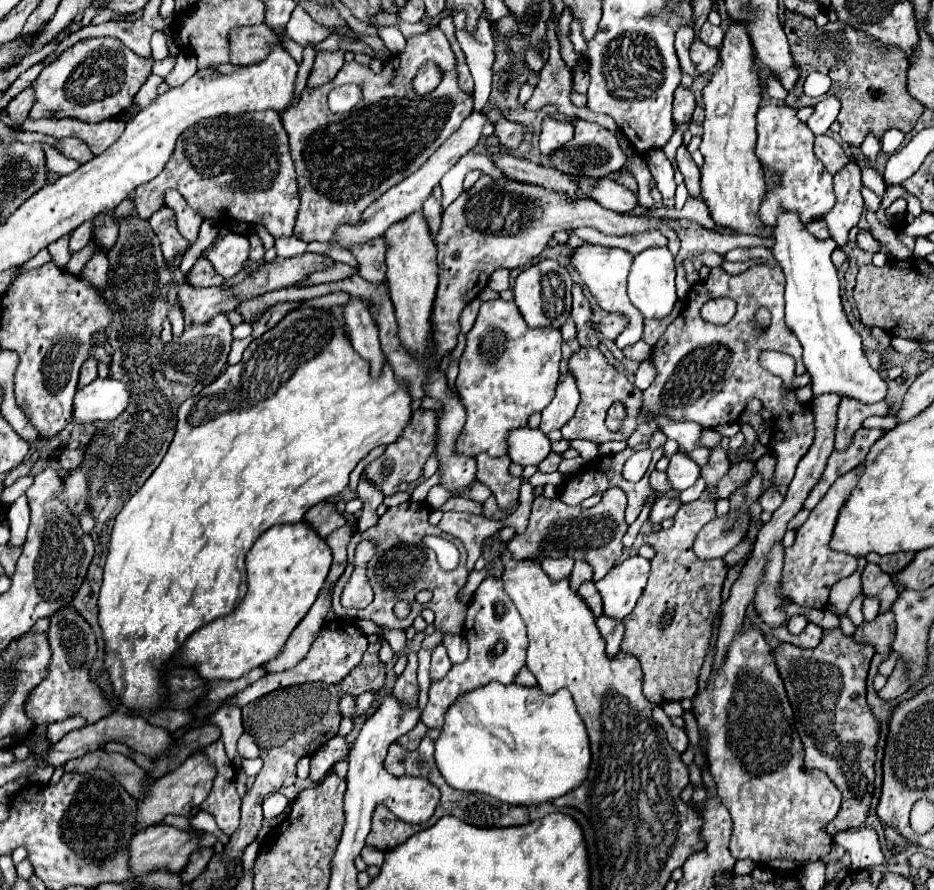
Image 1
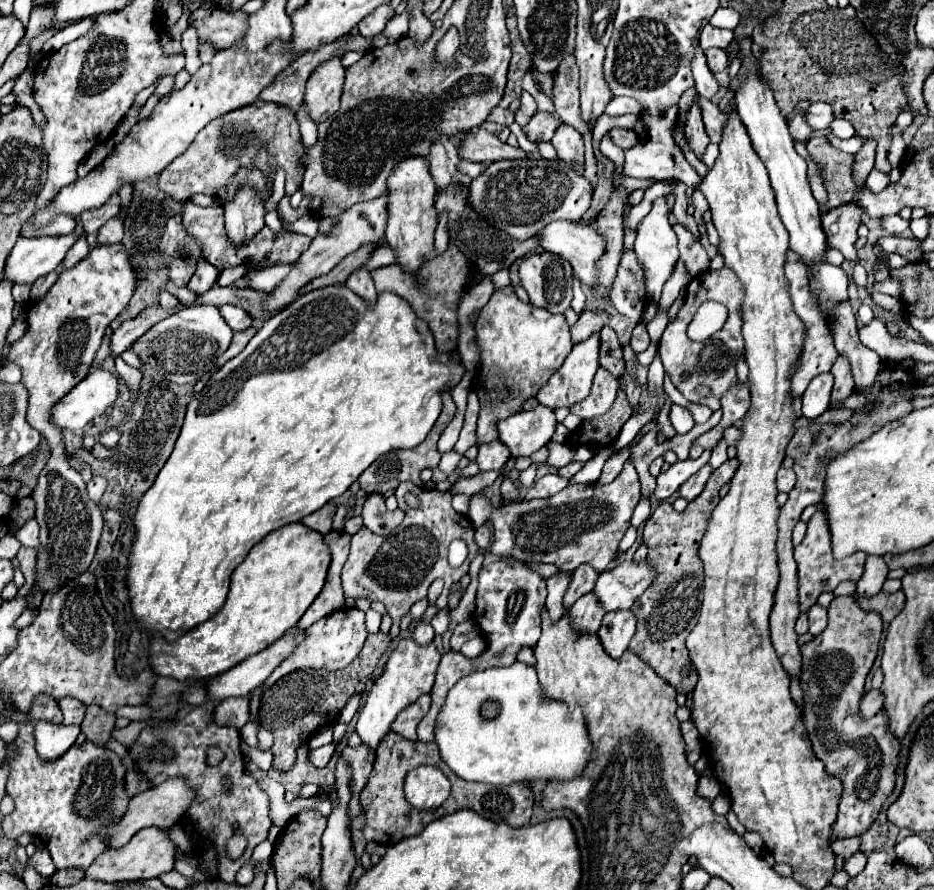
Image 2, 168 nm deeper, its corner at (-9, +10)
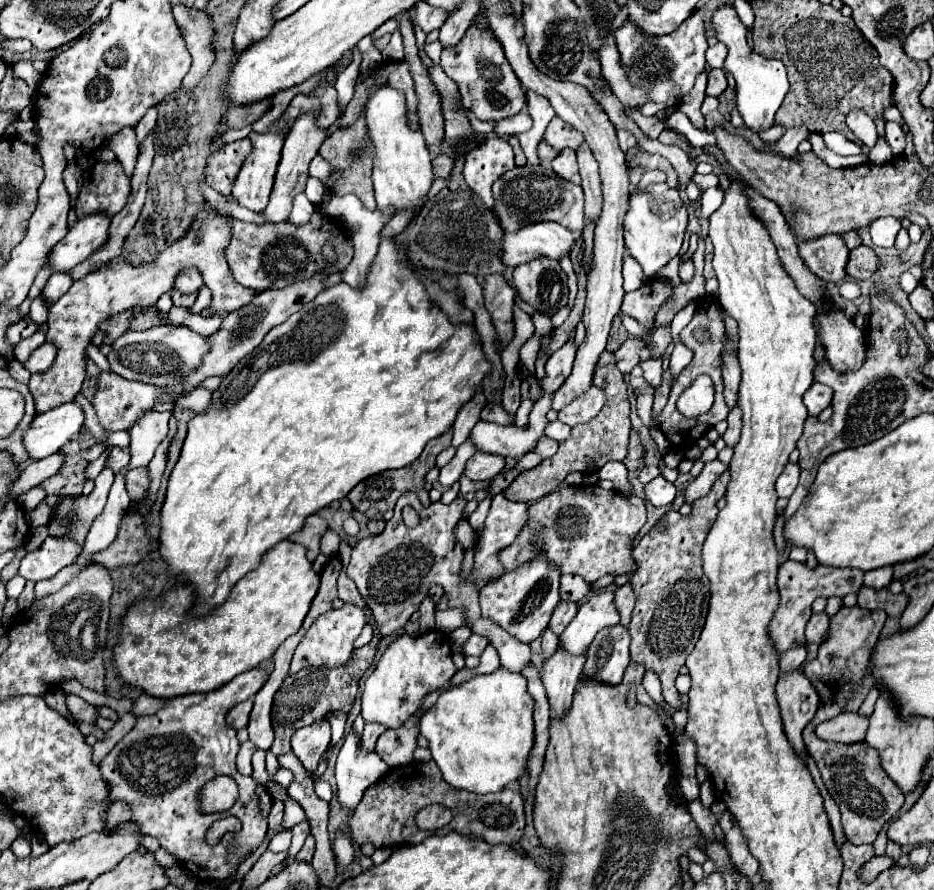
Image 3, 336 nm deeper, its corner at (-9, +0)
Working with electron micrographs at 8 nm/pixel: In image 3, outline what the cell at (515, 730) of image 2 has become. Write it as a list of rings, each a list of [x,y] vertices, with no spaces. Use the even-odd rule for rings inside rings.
[[[500,668],[444,690],[438,702],[422,716],[420,734],[428,740],[432,758],[448,784],[478,794],[500,792],[526,772],[526,762],[534,746],[534,700],[528,694],[526,684],[528,680],[524,676]]]

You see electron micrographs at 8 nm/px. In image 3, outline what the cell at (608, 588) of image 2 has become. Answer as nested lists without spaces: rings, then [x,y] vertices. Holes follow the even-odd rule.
[[[614,586],[596,592],[590,600],[586,600],[576,618],[568,624],[568,628],[560,634],[560,642],[572,654],[582,654],[596,632],[620,622],[620,612],[614,606]]]

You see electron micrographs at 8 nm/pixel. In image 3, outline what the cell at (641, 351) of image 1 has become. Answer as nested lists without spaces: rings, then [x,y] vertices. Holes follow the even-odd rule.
[[[628,338],[618,350],[616,350],[616,366],[628,374],[636,364],[640,364],[640,350],[644,350],[646,344],[638,338]]]

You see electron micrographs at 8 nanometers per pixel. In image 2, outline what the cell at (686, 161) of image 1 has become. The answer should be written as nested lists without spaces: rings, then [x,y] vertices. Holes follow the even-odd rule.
[[[696,98],[692,102],[688,118],[686,118],[686,138],[688,138],[688,142],[694,148],[698,158],[704,154],[706,146],[710,144],[710,138],[708,138],[708,134],[704,130],[704,122],[700,118],[700,106],[696,106]]]

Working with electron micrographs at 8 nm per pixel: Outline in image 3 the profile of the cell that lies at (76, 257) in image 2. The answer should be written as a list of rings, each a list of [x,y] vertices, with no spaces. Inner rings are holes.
[[[52,274],[52,276],[48,278],[44,290],[42,290],[42,296],[46,298],[48,304],[52,304],[52,302],[56,302],[64,292],[68,292],[68,288],[72,286],[72,282],[74,282],[74,280],[72,280],[68,274]]]

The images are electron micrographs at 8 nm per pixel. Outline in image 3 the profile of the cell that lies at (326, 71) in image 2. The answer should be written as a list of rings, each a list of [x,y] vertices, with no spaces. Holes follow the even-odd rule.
[[[304,112],[302,116],[296,118],[296,122],[292,124],[292,130],[288,132],[288,136],[284,140],[282,158],[280,158],[280,164],[278,164],[274,188],[272,188],[272,194],[270,194],[268,208],[264,210],[264,216],[268,218],[268,222],[284,222],[284,220],[288,220],[294,196],[304,192],[306,182],[310,178],[308,176],[308,164],[316,156],[318,148],[324,144],[326,136],[328,136],[328,130],[322,130],[322,128],[316,126],[316,112],[314,114],[312,112]]]

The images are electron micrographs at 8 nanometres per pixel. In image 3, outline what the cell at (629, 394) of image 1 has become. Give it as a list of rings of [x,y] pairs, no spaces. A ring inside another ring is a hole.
[[[594,386],[584,396],[580,396],[578,402],[572,402],[564,410],[560,410],[558,420],[568,426],[578,426],[578,424],[590,422],[592,418],[596,418],[600,414],[600,410],[604,408],[604,402],[606,402],[604,390]]]

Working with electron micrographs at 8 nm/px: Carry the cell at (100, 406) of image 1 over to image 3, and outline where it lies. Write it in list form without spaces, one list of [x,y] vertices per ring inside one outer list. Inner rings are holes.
[[[68,402],[34,416],[30,430],[24,434],[24,444],[32,460],[56,454],[84,426],[84,410],[78,402]]]

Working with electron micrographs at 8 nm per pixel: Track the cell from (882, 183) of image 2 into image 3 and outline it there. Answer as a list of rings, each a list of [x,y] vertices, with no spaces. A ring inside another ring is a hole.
[[[879,136],[876,146],[869,153],[869,160],[881,166],[893,158],[892,150],[884,137]]]

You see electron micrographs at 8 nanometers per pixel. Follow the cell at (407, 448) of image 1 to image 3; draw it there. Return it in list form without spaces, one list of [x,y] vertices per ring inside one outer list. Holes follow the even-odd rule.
[[[448,428],[442,436],[430,440],[430,442],[426,444],[424,452],[420,454],[420,458],[414,460],[410,466],[404,466],[404,468],[400,468],[400,470],[386,470],[386,472],[380,472],[380,474],[376,474],[376,476],[370,476],[370,478],[362,480],[360,484],[356,484],[356,486],[350,490],[348,500],[354,504],[354,508],[356,508],[358,512],[366,512],[366,510],[370,510],[370,508],[378,508],[378,510],[384,514],[386,510],[392,510],[392,506],[396,504],[398,496],[400,496],[404,490],[412,490],[412,492],[418,494],[420,502],[422,502],[424,506],[428,506],[428,504],[430,504],[430,498],[428,498],[428,492],[424,490],[424,478],[426,478],[428,470],[432,470],[432,468],[436,466],[436,456],[438,456],[444,448],[450,446],[450,440],[452,440],[452,428]]]

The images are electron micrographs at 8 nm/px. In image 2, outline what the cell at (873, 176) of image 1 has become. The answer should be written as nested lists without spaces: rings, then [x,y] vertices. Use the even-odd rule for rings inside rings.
[[[892,126],[892,144],[890,144],[890,150],[888,150],[890,164],[892,166],[900,166],[904,154],[906,154],[906,142],[902,140],[902,130]]]

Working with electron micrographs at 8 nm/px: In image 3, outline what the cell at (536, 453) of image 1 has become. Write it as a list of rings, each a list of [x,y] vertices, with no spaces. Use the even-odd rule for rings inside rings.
[[[544,394],[532,408],[528,416],[528,426],[520,428],[516,424],[512,426],[500,426],[492,422],[478,422],[470,438],[476,444],[478,450],[498,454],[504,458],[514,458],[520,460],[528,452],[534,452],[538,440],[544,436],[546,430],[546,412],[550,410],[550,396]]]

